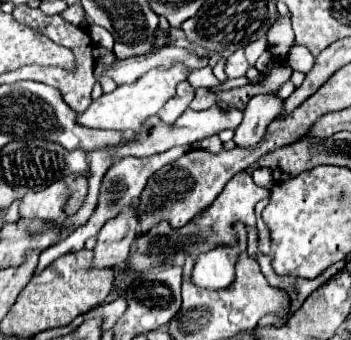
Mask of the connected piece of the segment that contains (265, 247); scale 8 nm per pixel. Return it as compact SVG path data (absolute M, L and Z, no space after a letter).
M259 212L259 218L256 216L256 228L258 231L258 249L262 254L269 255L271 252L271 240L269 237L269 230L267 225L264 223L262 219L262 212Z

